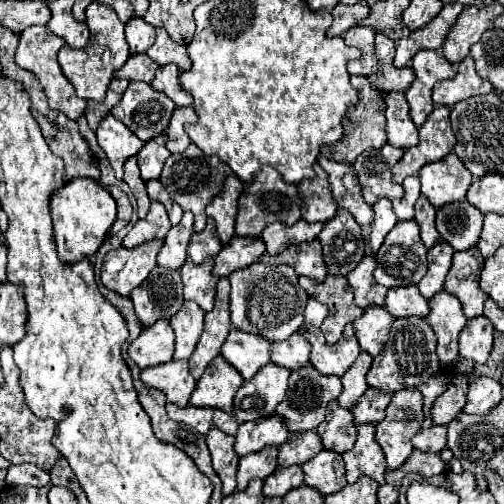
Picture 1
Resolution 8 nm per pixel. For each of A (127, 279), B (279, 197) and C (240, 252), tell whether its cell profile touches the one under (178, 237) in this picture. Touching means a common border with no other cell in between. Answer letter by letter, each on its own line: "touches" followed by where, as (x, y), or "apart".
A: touches (159, 251)
B: apart
C: apart

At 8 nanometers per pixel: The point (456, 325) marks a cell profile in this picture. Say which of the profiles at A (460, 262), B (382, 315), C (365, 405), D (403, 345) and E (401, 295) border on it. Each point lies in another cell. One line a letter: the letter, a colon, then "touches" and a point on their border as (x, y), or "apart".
A: touches (459, 302)
B: apart
C: apart
D: touches (436, 341)
E: touches (428, 307)

